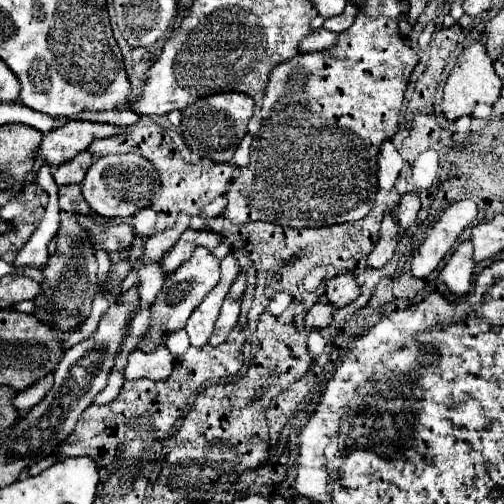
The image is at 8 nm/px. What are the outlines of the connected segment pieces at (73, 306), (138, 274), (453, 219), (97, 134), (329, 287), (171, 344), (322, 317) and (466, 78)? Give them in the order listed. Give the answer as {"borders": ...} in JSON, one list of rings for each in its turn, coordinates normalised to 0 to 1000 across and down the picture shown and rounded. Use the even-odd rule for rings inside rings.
{"borders":[[[[127,367],[115,371],[119,387],[119,458],[115,458],[115,498],[99,510],[99,522],[83,534],[91,558],[83,562],[83,581],[67,593],[71,601],[71,625],[79,637],[95,645],[119,645],[119,649],[147,649],[159,645],[183,613],[183,593],[194,577],[190,562],[190,538],[194,522],[187,510],[187,490],[175,482],[175,466],[151,446],[155,427],[183,427],[175,419],[175,403],[167,403],[159,367]]],[[[286,514],[282,530],[262,534],[254,554],[246,554],[246,577],[266,569],[270,562],[278,562],[278,593],[286,601],[302,605],[310,597],[310,585],[321,573],[321,562],[325,562],[325,546],[321,546],[313,522]]],[[[917,395],[893,407],[861,442],[829,502],[817,510],[813,534],[821,550],[849,550],[873,526],[881,506],[897,494],[909,466],[944,435],[944,427],[944,403],[933,395]]],[[[131,240],[127,248],[103,256],[87,268],[71,315],[83,315],[91,327],[111,331],[147,315],[159,300],[175,296],[187,276],[202,276],[206,268],[230,268],[234,252],[206,244],[175,244],[175,240]]],[[[698,538],[675,542],[675,546],[647,558],[647,593],[667,613],[698,601],[702,593],[710,593],[710,585],[714,585],[714,569],[710,569],[706,546]]],[[[353,653],[353,657],[341,657],[325,669],[325,685],[329,692],[353,712],[357,704],[365,704],[365,696],[377,688],[377,677],[373,677],[373,665],[365,653]]],[[[651,597],[623,601],[619,613],[607,621],[607,653],[623,657],[623,653],[651,649],[659,637],[659,617],[663,617],[663,609]]],[[[937,85],[905,121],[897,145],[885,157],[885,169],[897,169],[897,181],[881,181],[881,192],[897,188],[897,216],[893,208],[885,208],[881,216],[881,232],[889,240],[905,240],[917,228],[937,228],[940,212],[960,204],[960,208],[980,208],[984,196],[992,192],[992,177],[996,177],[996,157],[984,149],[976,121],[968,117],[960,89],[956,85]],[[897,161],[897,165],[893,165]]]]}

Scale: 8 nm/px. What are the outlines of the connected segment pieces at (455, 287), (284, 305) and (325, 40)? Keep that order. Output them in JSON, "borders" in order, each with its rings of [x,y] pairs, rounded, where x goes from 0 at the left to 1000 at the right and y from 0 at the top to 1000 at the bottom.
{"borders":[[[[921,478],[909,486],[893,518],[873,538],[877,558],[901,585],[925,585],[937,565],[937,542],[940,542],[940,514],[937,514],[937,482]]],[[[548,581],[540,593],[536,593],[536,605],[532,605],[532,617],[540,625],[556,625],[563,621],[579,601],[579,585],[575,581]]],[[[639,54],[619,62],[615,69],[607,69],[599,81],[595,81],[595,101],[603,105],[615,105],[615,101],[643,101],[647,93],[659,93],[671,77],[671,65],[659,65],[659,62],[643,62]]]]}

